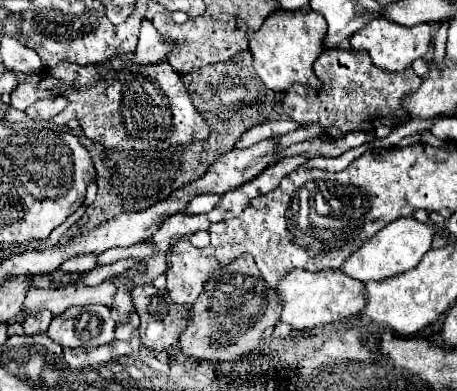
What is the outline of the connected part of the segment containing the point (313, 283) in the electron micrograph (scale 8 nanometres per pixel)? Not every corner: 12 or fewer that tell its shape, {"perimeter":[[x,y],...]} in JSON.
{"perimeter":[[292,270],[280,322],[296,330],[358,316],[364,284],[342,270]]}

